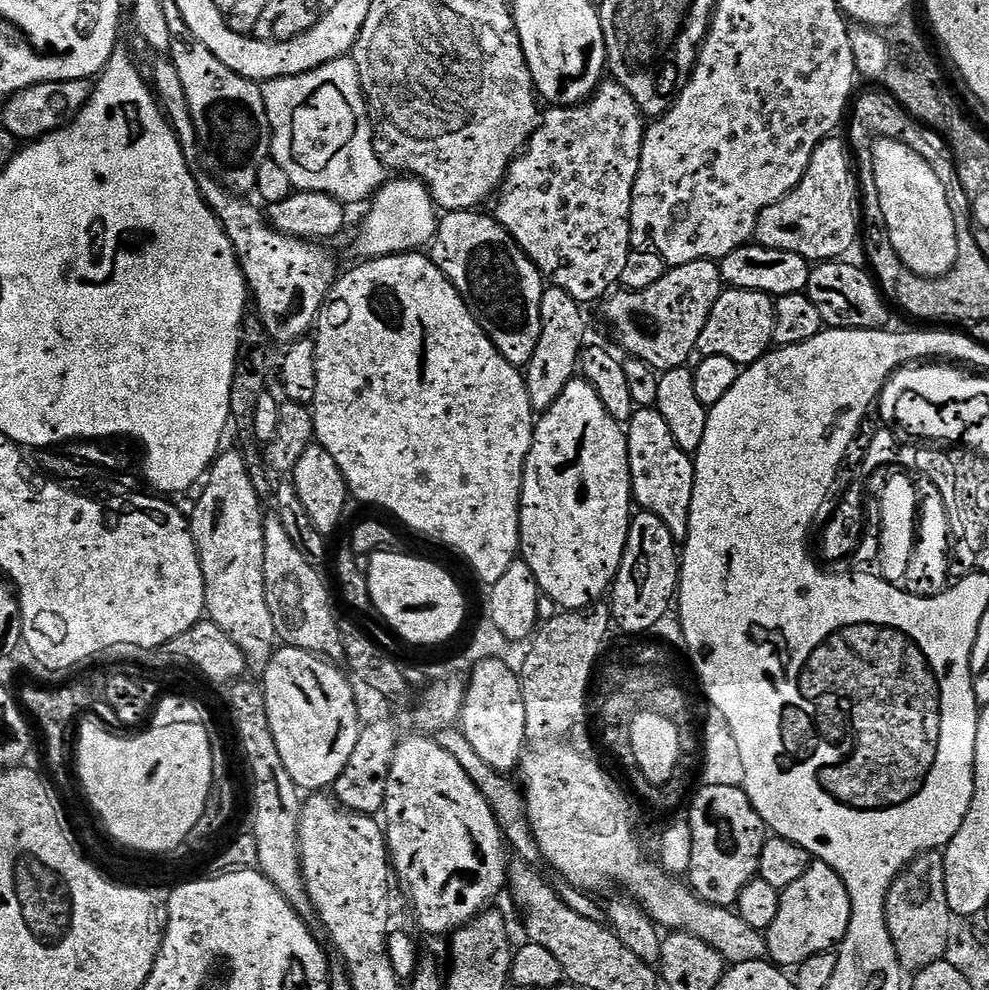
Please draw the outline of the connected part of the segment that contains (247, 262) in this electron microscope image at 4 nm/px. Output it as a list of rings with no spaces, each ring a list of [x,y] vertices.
[[[204,174],[199,177],[200,193],[204,195],[204,201],[216,215],[225,234],[230,238],[232,249],[236,251],[236,261],[240,263],[240,269],[244,280],[248,283],[248,291],[254,301],[255,315],[264,324],[269,337],[273,341],[281,340],[284,346],[294,340],[307,337],[313,331],[316,317],[320,314],[320,307],[328,298],[328,292],[338,279],[336,272],[336,260],[327,252],[325,245],[311,240],[299,240],[293,236],[284,236],[277,228],[268,223],[267,215],[260,212],[252,204],[247,204],[247,199],[233,194],[227,188],[223,188],[217,180]]]

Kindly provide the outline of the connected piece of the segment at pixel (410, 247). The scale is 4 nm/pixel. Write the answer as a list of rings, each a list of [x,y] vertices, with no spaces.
[[[415,178],[389,179],[380,187],[367,205],[368,217],[360,224],[360,233],[356,236],[356,252],[361,261],[374,260],[377,256],[395,256],[397,252],[415,252],[423,249],[423,244],[432,244],[438,223],[438,209],[432,202],[428,187]]]

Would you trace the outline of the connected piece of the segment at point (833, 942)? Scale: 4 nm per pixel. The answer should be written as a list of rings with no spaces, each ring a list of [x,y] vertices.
[[[813,859],[806,874],[802,874],[802,878],[798,878],[798,882],[786,886],[780,893],[778,914],[766,933],[767,959],[779,969],[795,970],[799,964],[806,962],[806,958],[814,958],[814,954],[833,951],[844,940],[846,930],[850,926],[851,909],[850,894],[842,882],[842,878],[838,878],[836,871],[823,864],[821,860]]]

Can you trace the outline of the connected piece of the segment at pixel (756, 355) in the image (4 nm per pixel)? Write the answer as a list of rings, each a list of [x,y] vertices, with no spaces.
[[[728,288],[721,291],[718,302],[714,302],[710,310],[710,318],[706,318],[706,326],[702,326],[702,334],[698,334],[696,352],[701,357],[721,356],[730,358],[735,364],[747,366],[758,362],[773,347],[773,334],[773,297],[767,296],[764,292]]]

